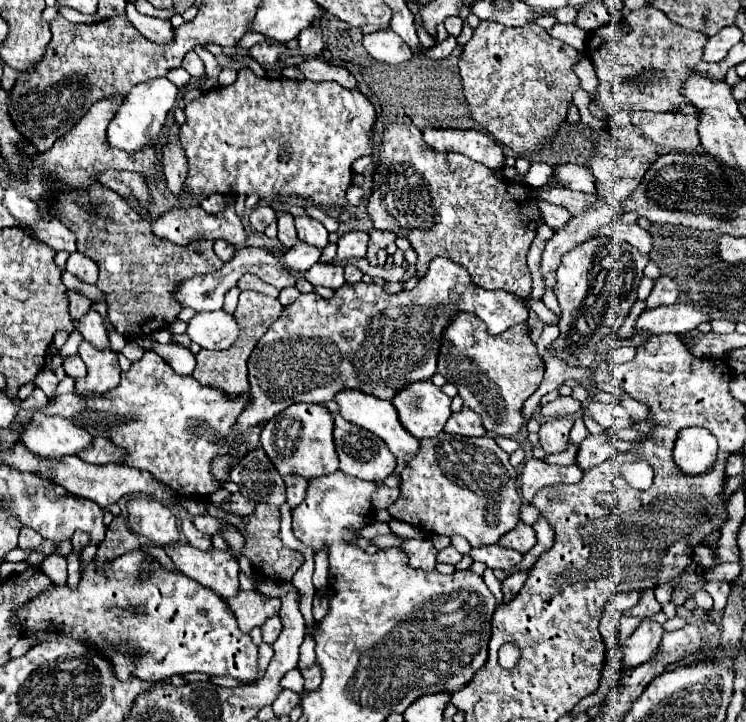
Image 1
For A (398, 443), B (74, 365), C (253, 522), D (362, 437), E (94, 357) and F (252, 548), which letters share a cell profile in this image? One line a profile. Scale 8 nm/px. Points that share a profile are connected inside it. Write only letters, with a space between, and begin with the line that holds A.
A
B
C F
D
E

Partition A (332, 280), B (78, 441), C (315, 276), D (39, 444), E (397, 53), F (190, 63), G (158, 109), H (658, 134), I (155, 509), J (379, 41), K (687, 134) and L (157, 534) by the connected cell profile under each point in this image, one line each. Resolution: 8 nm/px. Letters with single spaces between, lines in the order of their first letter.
A C
B D
E J
F
G
H K
I L

